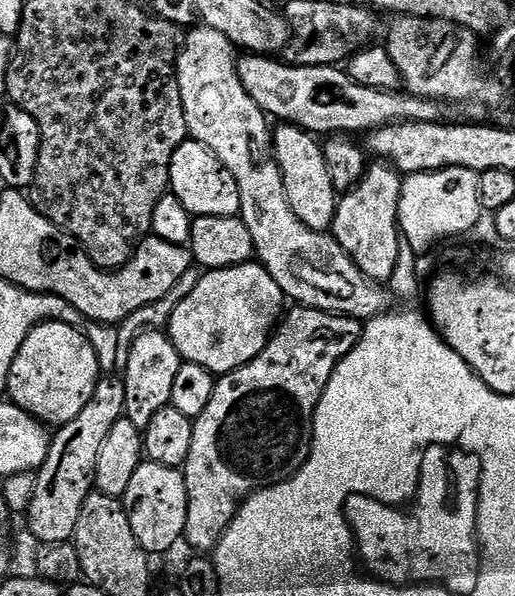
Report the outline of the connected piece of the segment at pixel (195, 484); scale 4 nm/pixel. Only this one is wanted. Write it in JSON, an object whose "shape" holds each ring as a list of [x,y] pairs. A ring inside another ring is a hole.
{"shape":[[[312,306],[291,309],[286,311],[267,346],[253,361],[216,381],[213,396],[209,396],[209,404],[205,404],[205,412],[193,419],[193,442],[189,444],[189,456],[181,468],[187,489],[183,538],[195,549],[192,551],[214,551],[239,507],[251,495],[287,482],[306,464],[311,451],[311,424],[315,421],[317,404],[336,364],[359,343],[363,334],[360,319],[327,314],[324,310],[314,310]]]}

